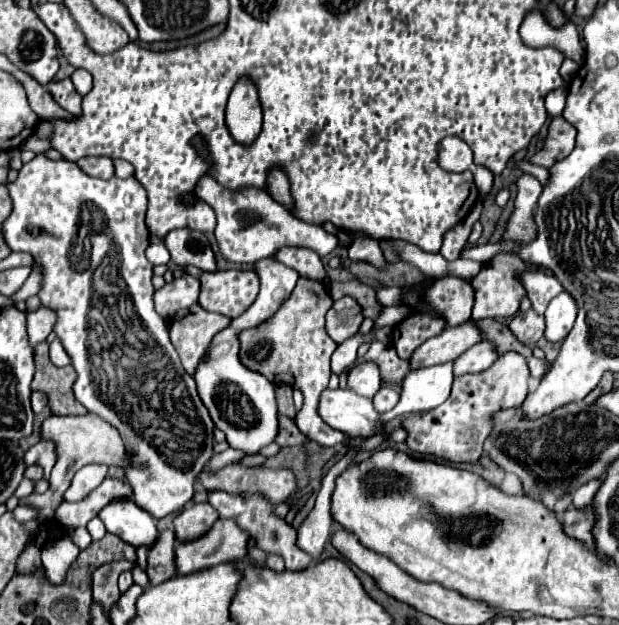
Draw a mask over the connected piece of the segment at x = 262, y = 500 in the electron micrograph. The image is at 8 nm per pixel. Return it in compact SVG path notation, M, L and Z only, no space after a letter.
M213 490L209 492L209 504L219 512L219 518L235 518L237 524L243 526L243 530L257 542L257 548L261 548L265 554L281 556L285 560L285 568L301 570L311 564L311 556L297 546L295 526L275 514L275 506L265 494L255 492L245 496L245 494L229 494L223 490Z

